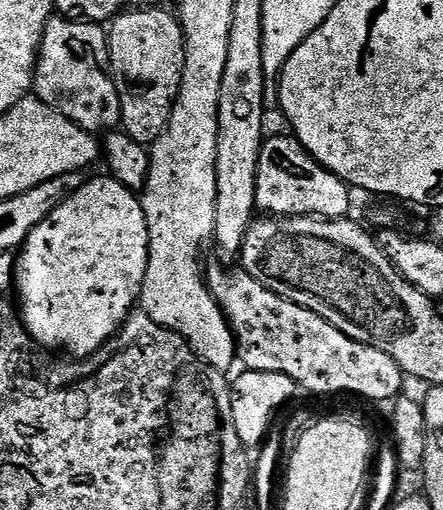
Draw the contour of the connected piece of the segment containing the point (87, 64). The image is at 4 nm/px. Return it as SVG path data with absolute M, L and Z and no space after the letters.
M79 17L48 19L39 46L39 62L35 64L33 91L42 103L57 109L86 131L107 133L120 126L123 114L119 84L111 72L108 32L99 25Z

